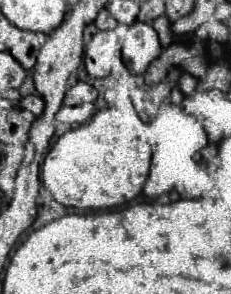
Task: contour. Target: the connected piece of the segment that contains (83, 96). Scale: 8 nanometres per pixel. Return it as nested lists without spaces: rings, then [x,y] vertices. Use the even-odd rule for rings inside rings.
[[[80,80],[68,90],[68,94],[64,98],[64,104],[66,106],[78,106],[82,102],[96,102],[96,98],[98,98],[98,90]]]

